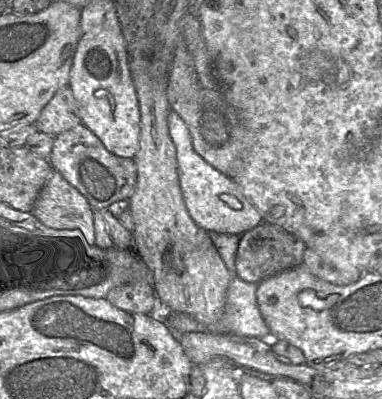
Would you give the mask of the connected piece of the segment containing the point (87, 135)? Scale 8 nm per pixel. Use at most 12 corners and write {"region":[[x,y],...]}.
{"region":[[83,124],[54,137],[48,160],[94,211],[128,201],[134,160]]}

